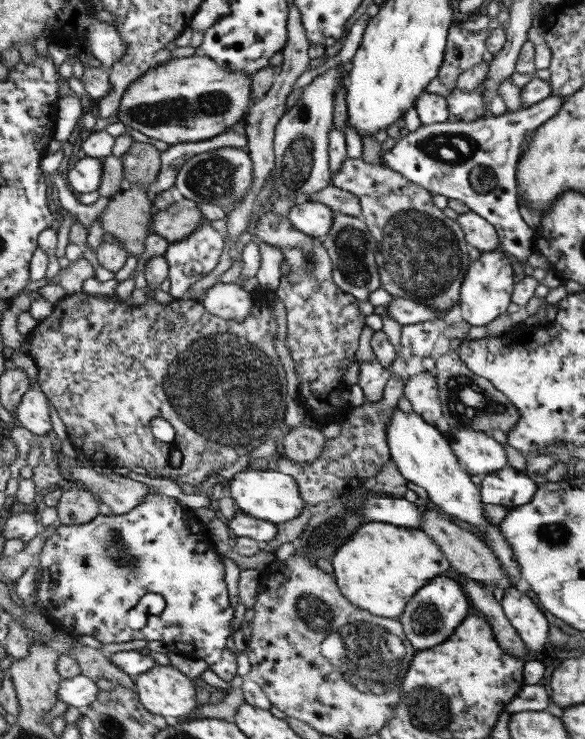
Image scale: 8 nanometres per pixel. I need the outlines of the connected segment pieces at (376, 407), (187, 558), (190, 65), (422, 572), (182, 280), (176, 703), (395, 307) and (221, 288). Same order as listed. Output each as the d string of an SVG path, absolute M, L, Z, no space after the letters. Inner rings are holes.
M393 374L385 387L384 397L378 403L367 403L347 410L340 423L340 433L328 438L324 451L317 460L299 464L294 460L277 457L277 466L271 469L293 476L299 484L303 500L311 505L331 498L335 500L339 498L340 487L355 488L364 479L377 476L383 466L392 460L386 428L392 419L390 416L394 413L394 408L399 404L399 398L405 394L405 387L406 383L401 382L397 374Z
M152 491L127 514L97 515L85 524L58 525L39 555L42 566L42 579L37 587L39 608L53 625L72 638L90 636L102 644L159 641L174 652L208 662L210 669L221 679L233 680L239 666L233 640L235 610L225 582L223 556L215 549L207 530L209 528L192 517L177 498ZM151 592L161 595L166 607L158 616L146 616L147 623L142 629L133 630L127 625L129 610Z
M199 52L170 59L129 85L116 121L169 145L211 140L249 118L251 108L257 104L253 101L254 79L246 72L221 68L211 56Z
M364 521L337 549L332 567L341 592L352 604L375 616L393 619L405 614L409 600L419 588L425 588L429 580L452 572L450 560L428 533L377 521Z
M203 224L191 236L187 236L185 240L169 245L164 256L168 260L170 270L168 278L170 280L169 292L175 300L183 298L195 283L198 283L215 270L215 267L219 264L221 254L223 254L223 248L225 248L223 234L217 232L211 224Z
M155 665L134 679L145 708L171 722L199 707L194 680L173 666Z
M396 297L386 306L387 313L403 325L434 321L439 317L443 319L443 314L440 314L438 310L413 299Z
M236 282L219 283L209 288L202 303L210 314L242 323L250 315L256 298L253 292L243 290Z

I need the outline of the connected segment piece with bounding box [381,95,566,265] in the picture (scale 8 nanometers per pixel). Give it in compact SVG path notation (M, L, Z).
M552 95L549 99L519 112L507 111L501 116L487 116L477 121L450 120L443 124L421 125L415 132L400 139L392 149L387 149L381 156L381 161L385 167L403 174L432 193L461 200L471 211L486 218L497 230L502 248L522 265L522 262L536 251L536 240L533 238L535 232L521 218L519 210L518 168L523 153L522 144L527 140L529 132L537 131L545 122L557 117L565 102L566 98L563 96Z

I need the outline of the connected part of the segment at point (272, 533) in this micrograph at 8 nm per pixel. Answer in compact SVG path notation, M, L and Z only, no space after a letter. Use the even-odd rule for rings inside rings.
M237 508L234 517L229 521L229 528L238 537L251 537L261 544L277 538L279 534L278 524L270 520L263 520L250 514L243 509Z

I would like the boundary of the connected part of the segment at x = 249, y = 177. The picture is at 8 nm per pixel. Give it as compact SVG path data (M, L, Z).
M214 148L203 152L187 162L177 177L175 189L181 195L195 202L216 204L231 209L240 204L254 186L253 162L247 148Z

